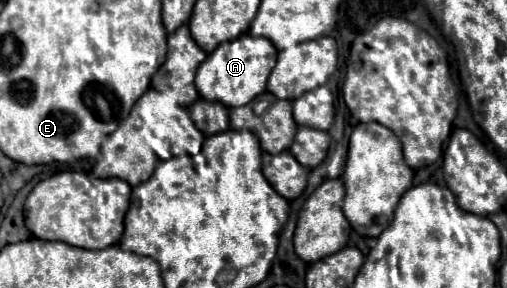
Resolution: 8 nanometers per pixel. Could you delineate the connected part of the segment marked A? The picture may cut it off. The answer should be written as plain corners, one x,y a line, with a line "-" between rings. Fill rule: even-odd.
241,35
235,41
219,45
213,53
207,55
207,61
203,61
195,77
195,87
207,101
217,101
225,107
247,105
267,89
267,77
275,67
275,57
277,49
265,37

